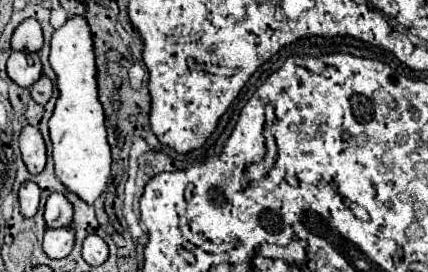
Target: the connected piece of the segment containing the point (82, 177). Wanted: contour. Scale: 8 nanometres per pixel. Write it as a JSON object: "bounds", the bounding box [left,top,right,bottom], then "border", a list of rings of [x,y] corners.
{"bounds":[49,17,111,205],"border":[[[73,17],[53,33],[49,63],[57,75],[59,89],[59,99],[49,119],[55,175],[67,187],[67,191],[93,205],[93,201],[105,191],[109,183],[111,149],[107,143],[103,107],[97,99],[95,53],[85,17]]]}

